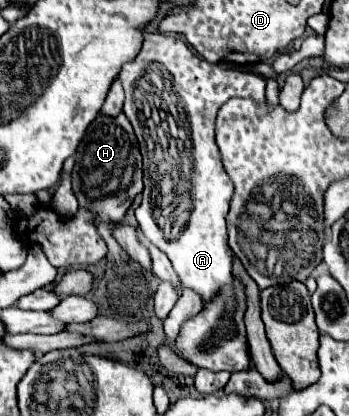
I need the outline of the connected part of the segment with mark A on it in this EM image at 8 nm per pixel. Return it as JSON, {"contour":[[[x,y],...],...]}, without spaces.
{"contour":[[[143,32],[143,46],[141,46],[139,54],[131,62],[123,64],[123,68],[119,72],[119,80],[123,82],[123,88],[125,88],[123,112],[127,114],[129,122],[135,128],[143,156],[147,156],[147,146],[143,140],[143,128],[137,118],[139,110],[133,100],[133,90],[135,90],[135,82],[145,76],[145,72],[147,72],[145,68],[153,62],[153,58],[157,58],[157,62],[171,74],[173,92],[179,96],[183,110],[185,110],[185,116],[187,116],[187,122],[189,122],[191,142],[193,142],[193,146],[191,146],[191,154],[193,154],[191,204],[193,206],[191,206],[187,224],[181,226],[181,232],[167,232],[167,226],[159,226],[157,222],[153,222],[151,204],[149,204],[147,196],[141,198],[141,204],[135,210],[135,216],[137,216],[137,222],[139,222],[145,238],[167,254],[167,258],[171,260],[183,286],[191,288],[193,292],[199,292],[203,306],[207,306],[223,290],[223,286],[233,284],[231,250],[227,246],[227,228],[225,228],[225,216],[229,212],[233,184],[223,168],[219,148],[215,144],[217,112],[231,98],[253,98],[253,100],[257,100],[257,104],[263,104],[265,102],[265,80],[255,74],[249,74],[249,72],[227,70],[227,68],[221,68],[219,64],[205,62],[177,36]]]}

